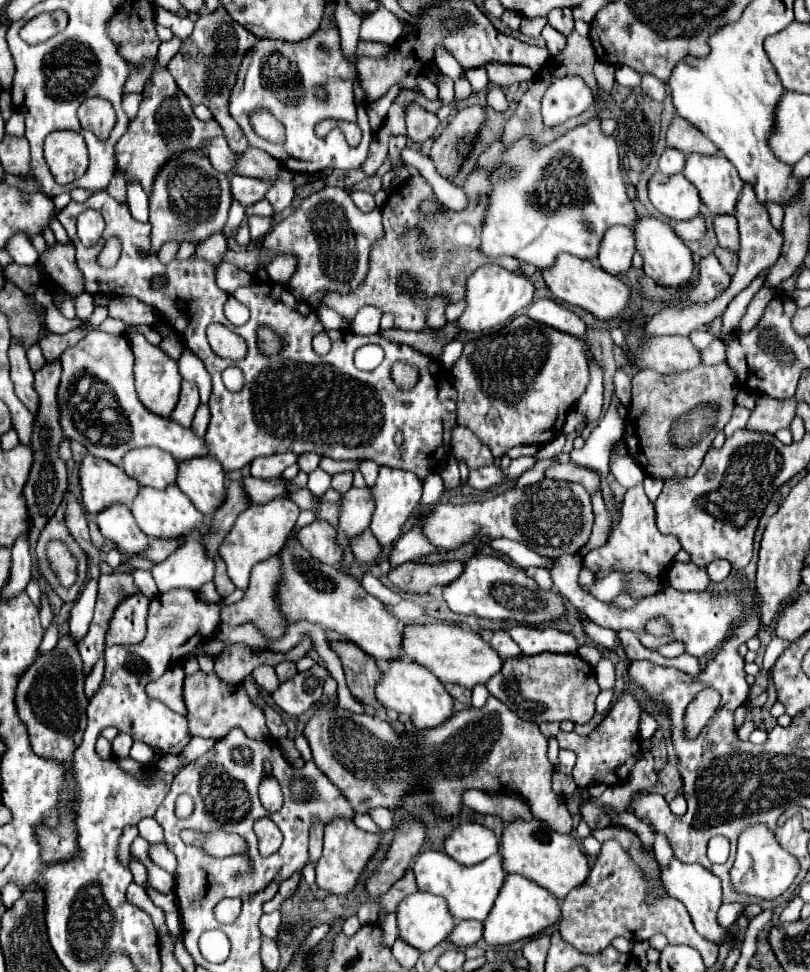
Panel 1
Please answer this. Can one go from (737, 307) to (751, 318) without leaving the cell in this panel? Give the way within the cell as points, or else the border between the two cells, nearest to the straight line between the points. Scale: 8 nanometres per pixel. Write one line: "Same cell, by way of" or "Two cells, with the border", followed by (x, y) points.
Two cells, with the border (739, 330), (740, 319), (744, 316), (744, 313), (746, 312), (746, 307), (750, 304), (752, 297), (763, 286), (765, 286)

